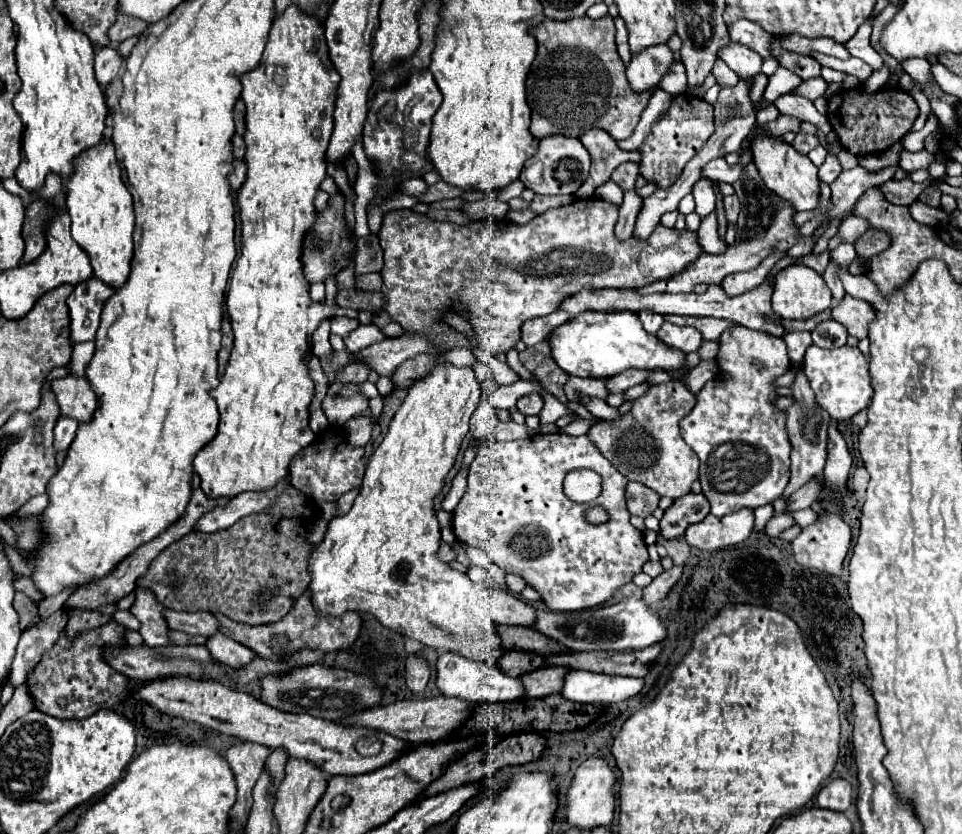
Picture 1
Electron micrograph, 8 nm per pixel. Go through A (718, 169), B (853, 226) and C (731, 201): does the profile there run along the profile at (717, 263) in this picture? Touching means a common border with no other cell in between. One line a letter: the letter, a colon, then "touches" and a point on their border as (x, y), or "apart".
A: touches (739, 175)
B: apart
C: touches (740, 206)

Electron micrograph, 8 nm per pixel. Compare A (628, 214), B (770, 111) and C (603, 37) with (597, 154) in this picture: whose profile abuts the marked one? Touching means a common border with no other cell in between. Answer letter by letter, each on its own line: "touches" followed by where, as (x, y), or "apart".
A: apart
B: apart
C: touches (603, 130)

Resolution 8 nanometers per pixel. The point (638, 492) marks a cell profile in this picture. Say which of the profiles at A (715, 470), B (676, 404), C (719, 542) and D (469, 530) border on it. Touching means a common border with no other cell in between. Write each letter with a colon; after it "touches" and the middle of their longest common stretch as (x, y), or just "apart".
A: apart
B: touches (646, 487)
C: apart
D: touches (625, 499)

